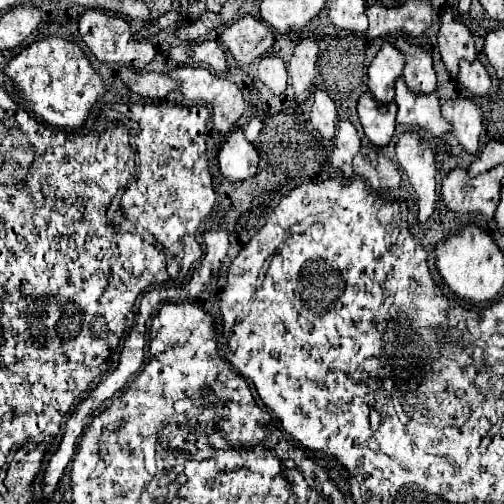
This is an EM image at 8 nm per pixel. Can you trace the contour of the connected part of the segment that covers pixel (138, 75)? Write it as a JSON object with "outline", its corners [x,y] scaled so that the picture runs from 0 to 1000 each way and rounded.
{"outline":[[[244,135],[240,155],[260,183],[292,194],[323,194],[339,179],[355,175],[355,163],[343,163],[335,147],[315,147],[315,143],[268,143]]]}

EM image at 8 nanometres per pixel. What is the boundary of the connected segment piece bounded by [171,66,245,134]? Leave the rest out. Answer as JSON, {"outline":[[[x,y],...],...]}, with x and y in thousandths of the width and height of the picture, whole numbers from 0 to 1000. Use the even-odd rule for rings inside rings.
{"outline":[[[351,135],[339,143],[343,159],[359,163],[359,183],[371,198],[399,202],[423,218],[427,258],[450,266],[486,218],[478,175],[454,155],[435,155],[407,135]]]}

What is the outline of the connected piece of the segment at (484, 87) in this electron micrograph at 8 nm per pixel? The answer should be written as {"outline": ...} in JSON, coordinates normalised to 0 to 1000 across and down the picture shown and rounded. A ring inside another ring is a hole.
{"outline":[[[915,119],[911,127],[911,167],[915,175],[923,179],[923,187],[931,190],[962,190],[970,171],[974,171],[974,151],[966,143],[966,135],[954,127],[954,119],[942,119],[942,123],[927,123],[927,119]]]}

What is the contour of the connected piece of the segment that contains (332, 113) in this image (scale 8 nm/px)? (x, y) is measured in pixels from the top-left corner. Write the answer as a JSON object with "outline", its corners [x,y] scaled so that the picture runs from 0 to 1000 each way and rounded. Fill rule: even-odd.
{"outline":[[[625,175],[621,198],[625,198],[617,218],[617,242],[621,242],[621,250],[645,274],[661,274],[665,250],[669,250],[669,214],[665,204],[651,185],[645,179],[637,179],[637,175]]]}

